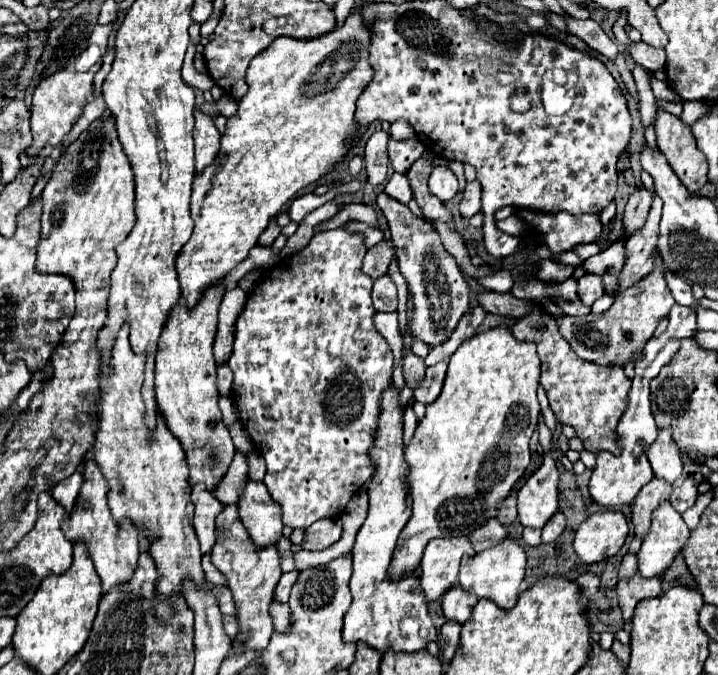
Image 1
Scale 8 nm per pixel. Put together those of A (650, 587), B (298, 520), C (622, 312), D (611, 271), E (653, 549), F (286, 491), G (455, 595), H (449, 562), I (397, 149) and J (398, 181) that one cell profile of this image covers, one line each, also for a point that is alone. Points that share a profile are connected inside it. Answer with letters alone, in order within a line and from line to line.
A
B F
C
D
E
G
H
I
J

